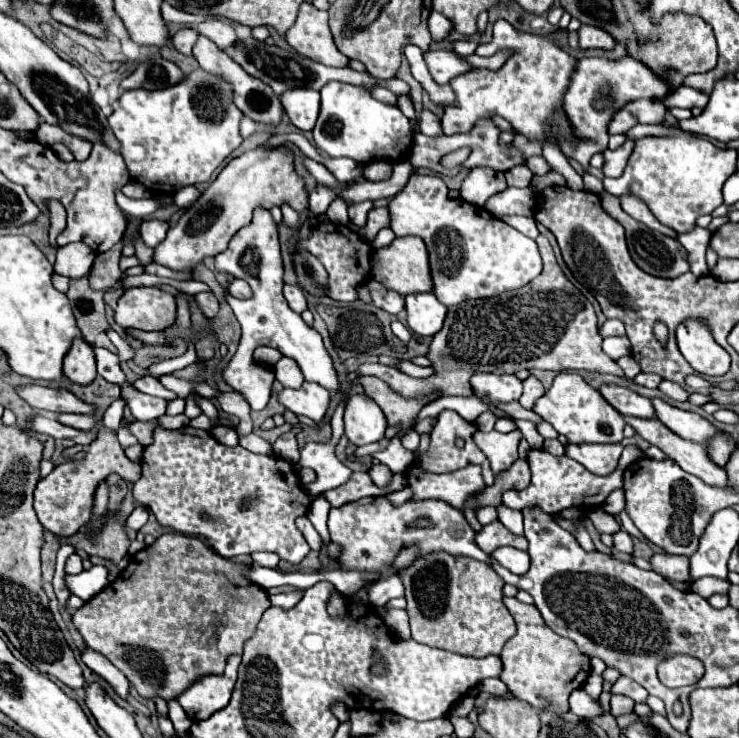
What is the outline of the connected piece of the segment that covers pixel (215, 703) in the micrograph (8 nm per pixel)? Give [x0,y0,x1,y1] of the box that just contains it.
[177,657,241,721]

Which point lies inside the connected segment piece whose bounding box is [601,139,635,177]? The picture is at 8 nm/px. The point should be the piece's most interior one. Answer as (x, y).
(615, 161)

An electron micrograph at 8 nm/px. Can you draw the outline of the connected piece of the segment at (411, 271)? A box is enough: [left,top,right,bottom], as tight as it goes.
[371,237,431,295]

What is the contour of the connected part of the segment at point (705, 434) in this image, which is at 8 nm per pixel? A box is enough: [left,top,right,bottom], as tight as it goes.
[653,399,721,445]

